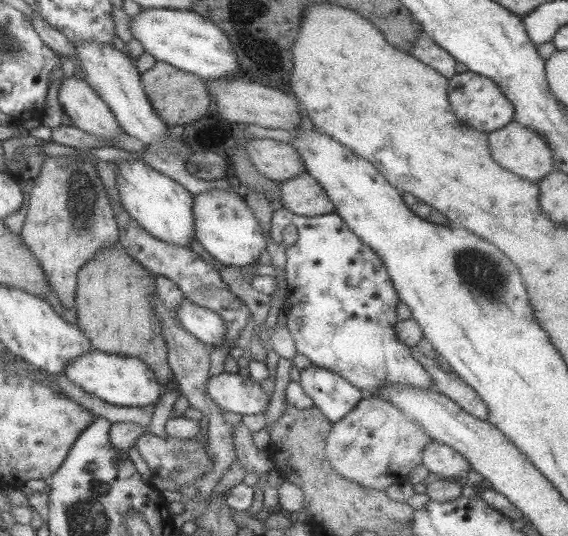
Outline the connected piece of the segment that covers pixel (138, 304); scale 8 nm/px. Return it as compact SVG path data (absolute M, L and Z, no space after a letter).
M119 245L105 248L77 273L75 325L88 337L93 350L139 358L153 372L155 382L168 388L172 386L172 372L166 360L161 324L151 310L153 292L153 273L145 270Z

